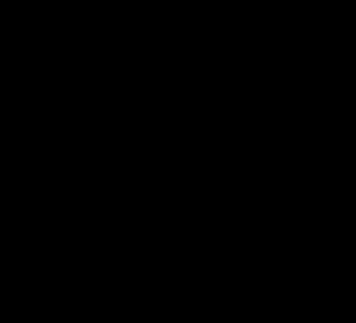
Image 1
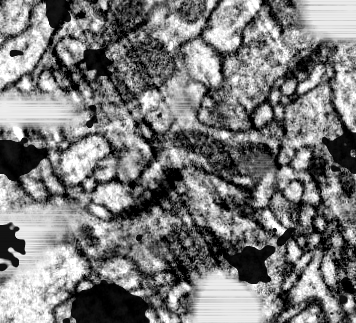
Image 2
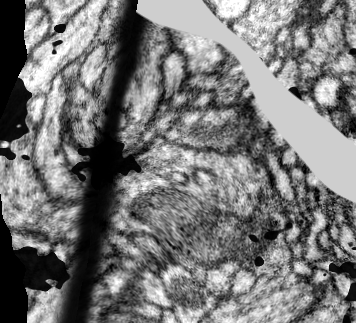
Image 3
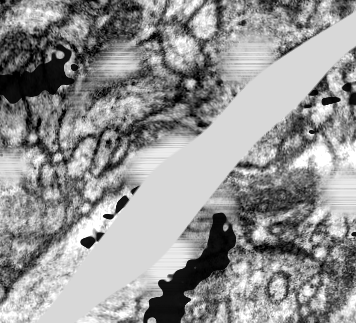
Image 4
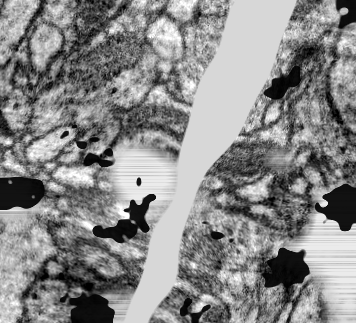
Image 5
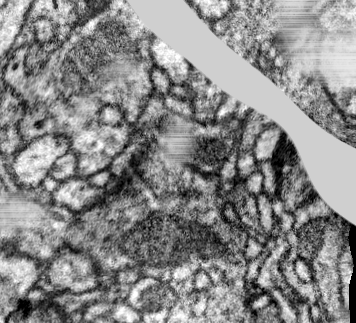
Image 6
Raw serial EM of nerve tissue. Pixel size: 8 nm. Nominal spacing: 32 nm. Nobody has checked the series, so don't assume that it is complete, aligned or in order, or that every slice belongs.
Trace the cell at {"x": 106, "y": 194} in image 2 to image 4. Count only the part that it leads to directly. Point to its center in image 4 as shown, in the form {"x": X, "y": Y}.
{"x": 272, "y": 197}

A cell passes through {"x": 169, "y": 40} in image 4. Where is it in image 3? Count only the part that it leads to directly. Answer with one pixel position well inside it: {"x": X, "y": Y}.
{"x": 201, "y": 46}

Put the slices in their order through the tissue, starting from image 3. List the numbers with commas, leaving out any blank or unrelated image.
3, 6, 2, 5, 4

